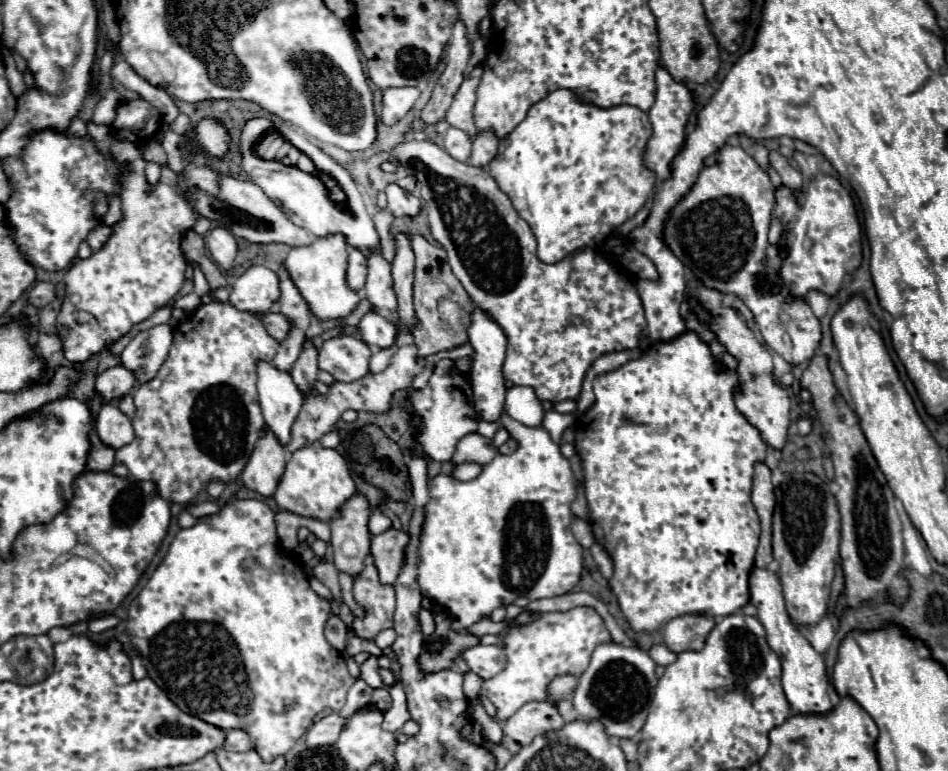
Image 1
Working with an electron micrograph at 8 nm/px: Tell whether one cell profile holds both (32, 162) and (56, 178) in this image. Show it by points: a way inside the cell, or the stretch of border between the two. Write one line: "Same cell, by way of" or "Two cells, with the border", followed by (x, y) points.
Same cell, by way of (37, 163)

